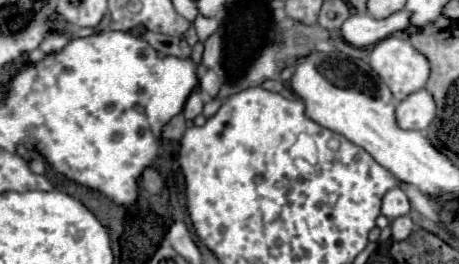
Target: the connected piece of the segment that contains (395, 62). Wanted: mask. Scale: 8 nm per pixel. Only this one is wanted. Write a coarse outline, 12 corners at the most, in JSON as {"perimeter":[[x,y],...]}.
{"perimeter":[[401,36],[371,48],[369,64],[397,102],[429,80],[429,60]]}

